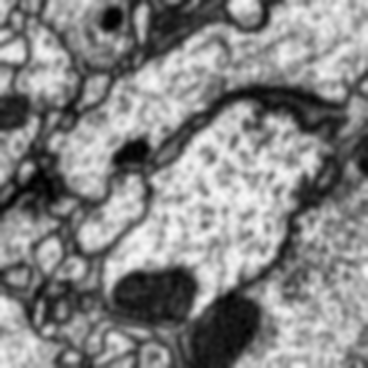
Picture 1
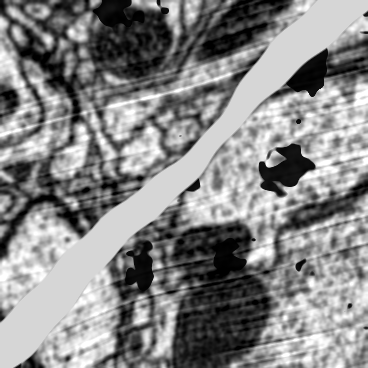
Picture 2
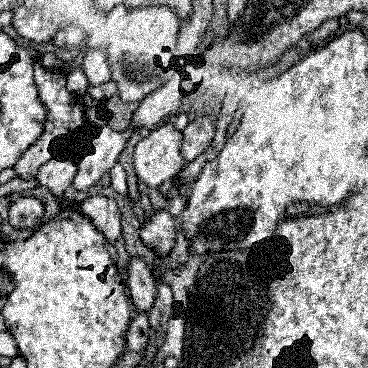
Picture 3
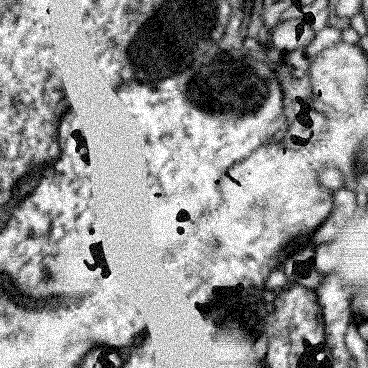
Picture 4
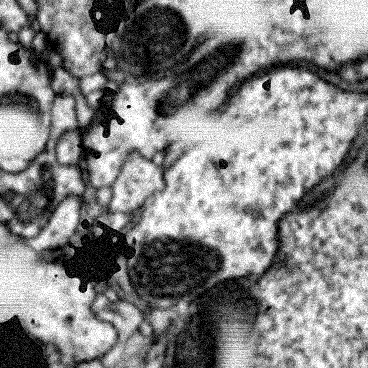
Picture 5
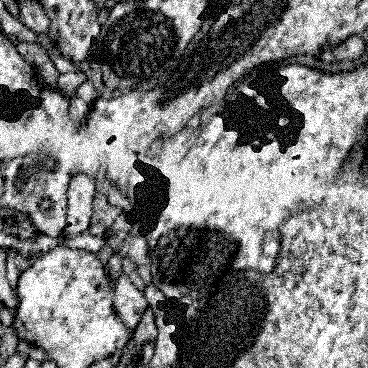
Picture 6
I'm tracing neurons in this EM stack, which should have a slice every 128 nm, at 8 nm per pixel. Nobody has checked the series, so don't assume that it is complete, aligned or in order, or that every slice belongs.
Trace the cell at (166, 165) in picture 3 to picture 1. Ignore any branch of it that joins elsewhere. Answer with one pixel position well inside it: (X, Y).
(126, 206)

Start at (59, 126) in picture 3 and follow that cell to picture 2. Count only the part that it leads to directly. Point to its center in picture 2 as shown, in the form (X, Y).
(24, 165)

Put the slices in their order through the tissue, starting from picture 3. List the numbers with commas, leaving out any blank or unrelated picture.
3, 2, 6, 5, 4, 1

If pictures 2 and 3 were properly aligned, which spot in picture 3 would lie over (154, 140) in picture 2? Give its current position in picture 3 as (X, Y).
(168, 152)

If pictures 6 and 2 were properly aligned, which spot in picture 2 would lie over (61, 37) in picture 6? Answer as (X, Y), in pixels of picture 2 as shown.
(52, 20)

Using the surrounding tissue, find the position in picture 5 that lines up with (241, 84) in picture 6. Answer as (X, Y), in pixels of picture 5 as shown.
(249, 85)

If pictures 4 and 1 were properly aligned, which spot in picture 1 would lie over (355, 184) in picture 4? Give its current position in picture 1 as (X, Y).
(48, 177)

